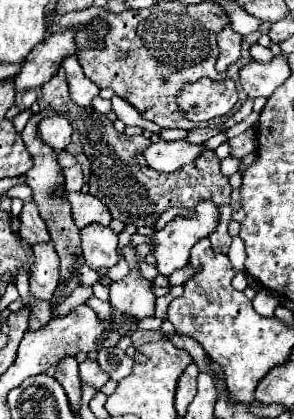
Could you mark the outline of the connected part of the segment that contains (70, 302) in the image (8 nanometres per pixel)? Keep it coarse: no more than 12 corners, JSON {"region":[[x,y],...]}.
{"region":[[76,287],[66,301],[52,309],[52,317],[64,317],[84,304],[92,288]]}

